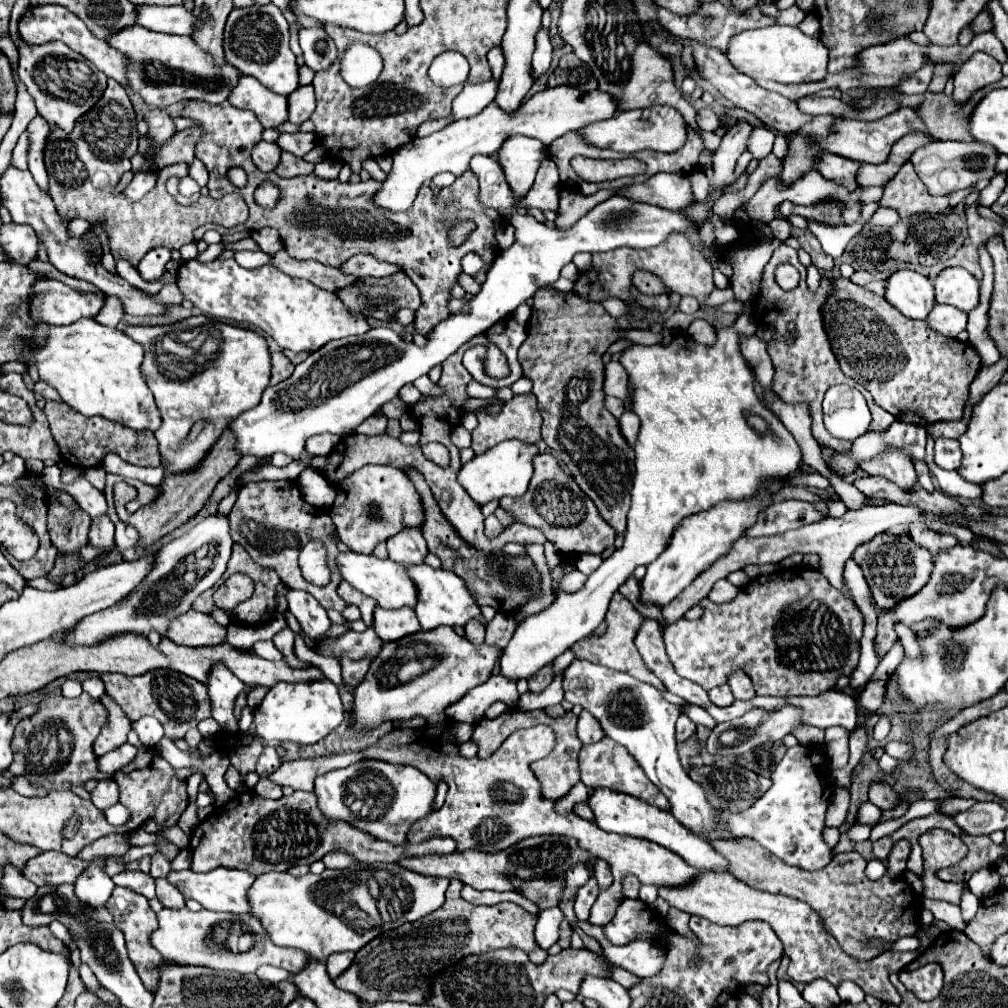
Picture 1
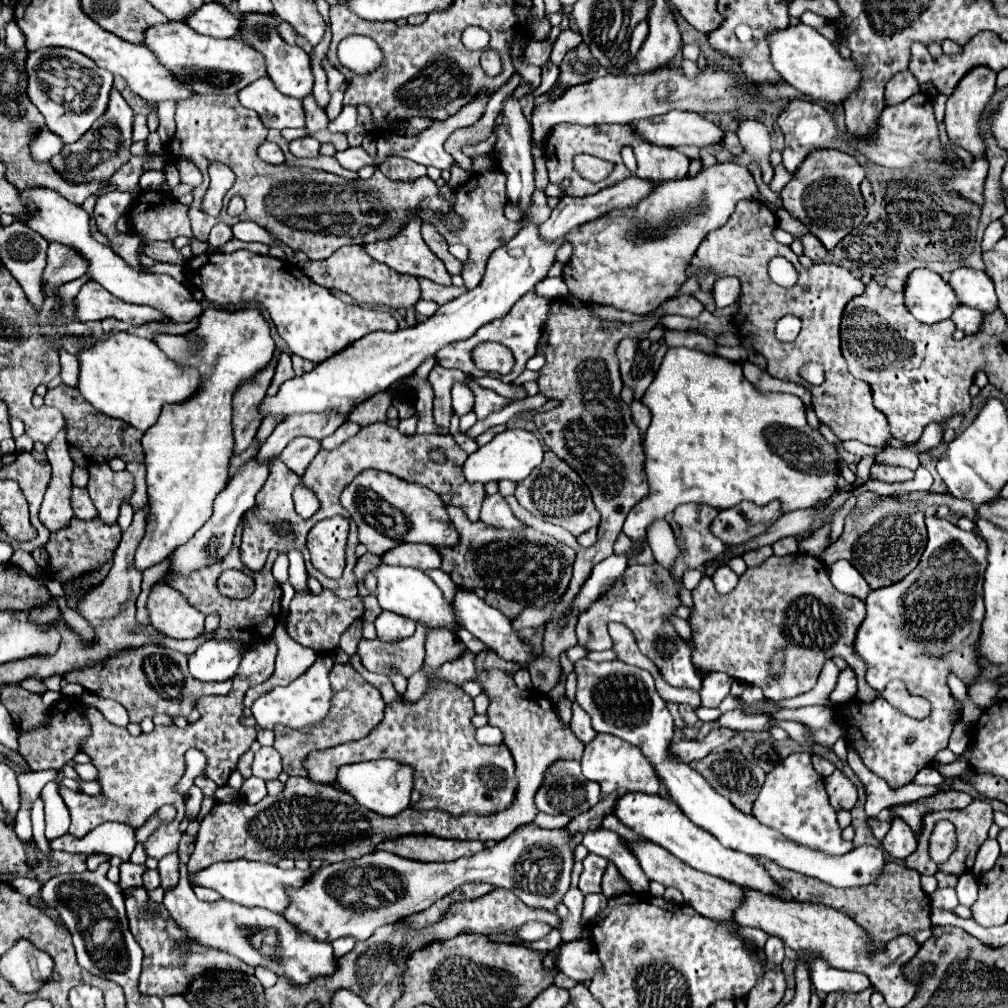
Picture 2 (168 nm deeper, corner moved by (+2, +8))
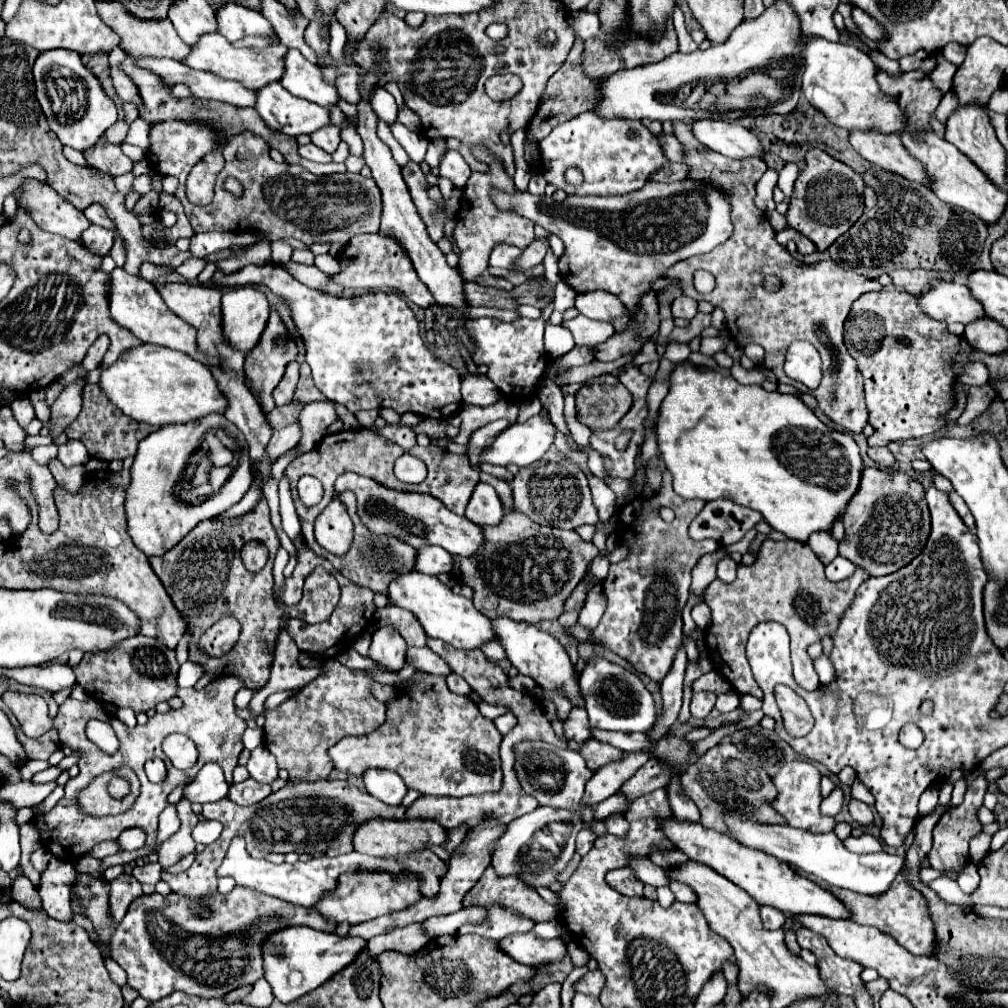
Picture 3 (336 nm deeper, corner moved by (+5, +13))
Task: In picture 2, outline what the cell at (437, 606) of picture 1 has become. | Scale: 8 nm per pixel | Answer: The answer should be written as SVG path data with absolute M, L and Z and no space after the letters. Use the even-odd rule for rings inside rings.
M457 586L455 598L453 598L453 614L459 626L463 626L465 630L469 630L473 636L477 636L485 646L489 646L491 650L495 650L499 656L503 656L505 660L513 660L513 662L521 662L523 666L527 666L533 656L531 656L531 646L523 640L517 638L515 630L511 628L511 620L507 616L503 616L499 610L491 608L485 604L485 600L481 600L475 592Z

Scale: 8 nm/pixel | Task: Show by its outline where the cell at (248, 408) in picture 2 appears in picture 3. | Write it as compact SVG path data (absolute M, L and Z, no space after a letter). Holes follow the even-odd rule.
M270 309L270 319L268 319L268 323L266 323L262 335L260 335L260 341L256 343L256 347L254 347L252 351L246 353L246 363L244 363L244 373L246 373L246 377L248 377L248 383L250 383L256 391L260 391L260 397L262 397L262 401L264 401L264 405L262 405L262 411L264 411L264 413L270 413L270 411L276 407L276 405L274 405L274 399L272 399L272 391L274 391L276 385L280 383L280 379L282 379L282 375L284 375L284 371L286 371L286 365L288 365L290 361L296 361L298 353L300 353L300 351L298 351L298 345L296 345L294 337L290 337L288 329L284 327L284 323L282 323L278 311L276 311L276 309Z

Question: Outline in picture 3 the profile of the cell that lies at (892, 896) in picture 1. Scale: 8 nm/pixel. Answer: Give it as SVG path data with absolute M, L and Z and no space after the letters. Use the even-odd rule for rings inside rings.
M900 871L900 875L894 879L892 887L878 897L868 897L868 895L860 895L860 893L852 893L846 889L836 889L826 885L824 881L816 881L820 887L832 891L838 899L844 901L844 905L850 909L850 919L860 923L860 925L872 925L888 935L892 935L902 947L906 947L912 955L934 955L936 951L936 931L934 931L934 923L930 919L930 911L928 911L928 903L924 899L924 895L920 895L920 891L916 891L914 887L908 885L908 881L904 879L904 871Z

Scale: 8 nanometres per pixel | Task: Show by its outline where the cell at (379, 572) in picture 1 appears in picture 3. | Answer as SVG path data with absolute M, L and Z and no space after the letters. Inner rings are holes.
M412 571L408 575L400 575L390 583L390 603L402 609L408 609L416 615L428 637L442 639L456 649L480 649L488 641L496 641L496 633L492 631L492 621L484 617L472 603L472 599L452 593L450 587L440 583L432 575L420 575Z

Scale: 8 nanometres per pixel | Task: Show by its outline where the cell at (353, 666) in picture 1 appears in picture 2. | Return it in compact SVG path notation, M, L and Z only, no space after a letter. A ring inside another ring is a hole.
M335 664L331 668L329 680L331 680L331 688L335 692L333 702L331 702L333 706L331 706L327 720L323 720L323 724L319 724L319 728L305 728L303 732L291 730L291 728L275 728L273 746L283 758L283 772L287 772L289 776L305 776L301 762L303 762L303 756L307 756L309 752L339 746L339 744L345 744L351 740L361 740L383 718L385 702L381 698L381 692L373 684L363 680L361 674L357 674L357 670L351 664Z

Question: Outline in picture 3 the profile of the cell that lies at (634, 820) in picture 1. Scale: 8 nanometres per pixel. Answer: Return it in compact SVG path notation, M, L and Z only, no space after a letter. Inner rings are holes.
M670 819L664 823L664 831L672 841L678 845L680 851L684 851L690 859L700 861L716 869L720 875L742 887L756 903L764 903L770 907L776 907L784 911L786 915L824 915L832 919L848 919L848 907L840 903L838 897L834 897L830 891L824 891L814 881L798 875L788 863L776 859L774 855L768 855L758 849L750 849L736 841L730 835L704 829L700 823L684 823Z

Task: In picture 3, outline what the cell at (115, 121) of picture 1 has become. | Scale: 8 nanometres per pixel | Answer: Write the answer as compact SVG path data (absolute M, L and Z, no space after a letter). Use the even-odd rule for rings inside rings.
M100 137L100 143L96 143L92 151L86 151L84 157L90 167L96 167L102 173L108 173L114 177L132 171L132 161L120 151L120 145L110 145L106 143L104 137Z

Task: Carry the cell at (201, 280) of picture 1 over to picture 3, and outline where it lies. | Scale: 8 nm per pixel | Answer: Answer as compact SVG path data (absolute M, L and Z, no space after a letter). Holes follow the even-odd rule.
M266 263L262 267L248 265L240 269L238 273L224 275L216 271L214 285L218 287L238 287L238 285L264 285L276 295L282 295L294 317L294 325L300 331L304 343L306 343L306 363L312 369L312 377L316 387L330 399L340 405L344 405L350 413L362 411L362 409L382 409L390 407L396 413L416 413L420 417L430 417L438 421L446 421L448 417L456 415L462 407L462 395L460 395L460 383L458 383L458 371L442 361L438 355L428 351L420 337L420 327L414 311L408 307L408 303L396 295L396 293L368 293L362 297L330 297L320 291L314 291L302 283L298 283L290 273L286 273L276 263Z

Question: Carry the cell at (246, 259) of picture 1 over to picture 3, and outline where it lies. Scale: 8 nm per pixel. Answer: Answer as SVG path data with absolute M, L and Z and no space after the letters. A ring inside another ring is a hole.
M316 255L316 267L318 267L320 271L324 271L326 275L330 275L330 277L342 271L340 261L334 259L334 257L330 257L330 255Z

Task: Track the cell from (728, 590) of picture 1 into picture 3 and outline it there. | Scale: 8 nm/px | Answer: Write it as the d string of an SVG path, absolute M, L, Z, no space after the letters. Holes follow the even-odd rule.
M722 557L718 561L718 579L724 583L732 583L736 579L736 569L738 563L732 557Z

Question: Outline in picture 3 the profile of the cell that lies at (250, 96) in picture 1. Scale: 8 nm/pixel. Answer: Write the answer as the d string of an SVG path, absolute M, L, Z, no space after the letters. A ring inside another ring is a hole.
M270 83L268 87L264 87L264 91L258 91L258 101L256 101L256 111L260 113L260 117L264 119L264 123L280 133L286 135L310 135L322 127L330 125L330 109L324 109L312 101L304 101L300 97L294 97L292 93L288 93L280 83Z

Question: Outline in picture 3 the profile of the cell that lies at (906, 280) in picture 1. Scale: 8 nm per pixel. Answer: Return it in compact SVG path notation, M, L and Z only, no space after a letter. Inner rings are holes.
M936 281L932 289L918 299L926 315L944 323L958 321L968 325L980 317L986 317L984 305L970 293L970 289L954 281Z

